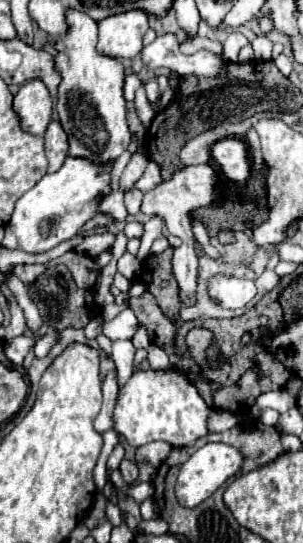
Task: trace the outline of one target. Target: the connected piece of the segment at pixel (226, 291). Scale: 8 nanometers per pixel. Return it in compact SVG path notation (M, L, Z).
M212 275L208 279L208 297L226 309L246 307L256 295L254 281L240 279L232 275Z

